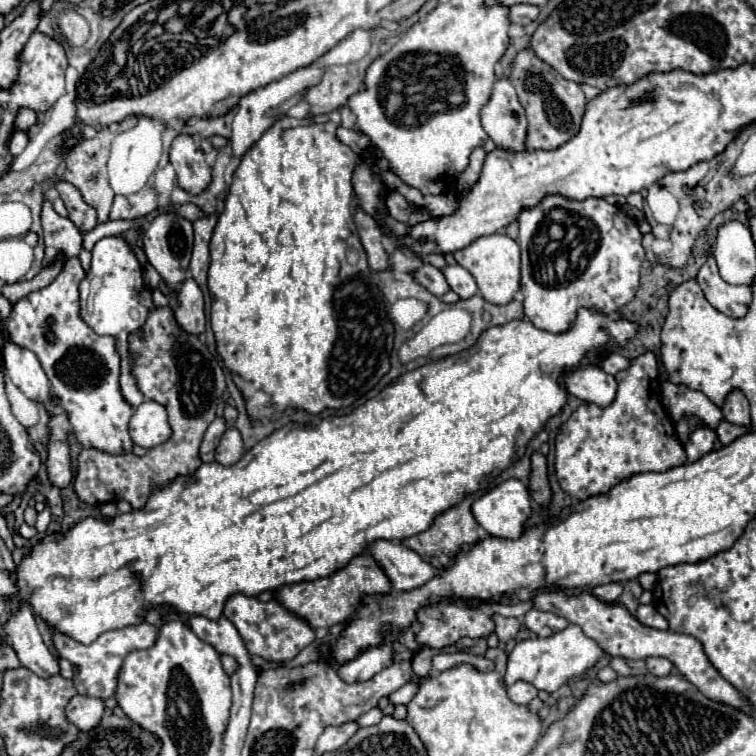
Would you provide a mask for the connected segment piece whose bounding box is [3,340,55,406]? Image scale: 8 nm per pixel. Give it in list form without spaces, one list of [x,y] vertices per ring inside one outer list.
[[[7,340],[3,348],[3,358],[5,358],[7,376],[27,398],[45,406],[55,406],[55,398],[49,390],[47,376],[33,352],[17,348]]]

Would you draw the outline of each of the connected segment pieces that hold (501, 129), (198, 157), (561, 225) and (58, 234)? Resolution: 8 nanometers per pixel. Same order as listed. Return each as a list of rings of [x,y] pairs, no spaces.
[[[499,78],[493,86],[493,96],[481,110],[481,122],[489,138],[507,152],[525,152],[527,118],[517,100],[515,88],[507,78]]]
[[[177,136],[173,140],[173,144],[171,144],[169,158],[171,158],[171,164],[173,164],[175,172],[177,172],[177,182],[179,182],[179,186],[185,192],[189,192],[189,194],[195,196],[195,194],[201,194],[209,186],[209,182],[211,182],[211,168],[207,166],[205,154],[195,146],[195,142],[193,142],[191,136]]]
[[[547,194],[537,206],[523,208],[519,212],[519,246],[521,246],[521,292],[525,296],[525,316],[541,330],[559,334],[565,332],[579,306],[595,306],[605,314],[613,314],[623,308],[639,288],[639,268],[645,258],[641,246],[641,232],[637,222],[627,216],[619,206],[605,202],[603,198],[571,200],[561,194]]]
[[[45,200],[45,208],[41,212],[41,224],[43,224],[43,238],[45,238],[45,262],[51,264],[55,262],[59,256],[73,258],[79,256],[81,248],[83,248],[83,236],[77,230],[77,226],[67,220],[61,218],[49,200]]]

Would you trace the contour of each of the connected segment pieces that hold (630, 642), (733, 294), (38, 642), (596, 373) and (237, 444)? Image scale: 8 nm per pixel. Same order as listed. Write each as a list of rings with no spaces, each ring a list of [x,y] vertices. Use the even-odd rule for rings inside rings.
[[[563,590],[539,592],[531,602],[537,610],[553,612],[557,616],[567,618],[571,624],[581,626],[583,632],[589,638],[597,640],[609,656],[621,656],[627,660],[637,660],[647,656],[667,658],[691,684],[697,684],[697,688],[701,688],[701,692],[705,692],[705,696],[709,696],[711,700],[721,700],[721,704],[737,704],[737,708],[745,708],[745,712],[751,712],[749,702],[743,700],[741,694],[711,666],[697,638],[675,634],[671,630],[655,630],[655,628],[643,626],[637,618],[629,614],[629,610],[621,602],[603,602],[593,592],[581,592],[577,596],[567,596]]]
[[[709,256],[709,260],[701,266],[697,274],[697,282],[705,292],[705,298],[709,300],[709,304],[719,312],[731,318],[743,318],[747,314],[747,308],[751,304],[751,288],[727,284],[719,276],[713,256]]]
[[[21,604],[21,610],[9,618],[5,624],[5,636],[15,648],[21,666],[29,668],[41,678],[59,674],[59,660],[45,646],[27,604]]]
[[[585,366],[569,372],[561,384],[567,388],[567,392],[579,400],[597,404],[601,408],[609,406],[615,400],[617,392],[617,380],[603,372],[599,366]]]
[[[235,426],[229,428],[229,432],[225,432],[225,436],[221,438],[219,446],[217,446],[217,452],[215,452],[215,460],[219,464],[225,464],[225,466],[231,466],[235,464],[241,456],[243,456],[245,448],[243,448],[243,440],[241,440],[241,434]]]

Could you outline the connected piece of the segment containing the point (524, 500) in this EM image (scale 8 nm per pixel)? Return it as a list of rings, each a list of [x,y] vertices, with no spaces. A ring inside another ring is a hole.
[[[507,480],[473,504],[475,520],[499,538],[519,538],[531,516],[529,490],[521,480]]]

